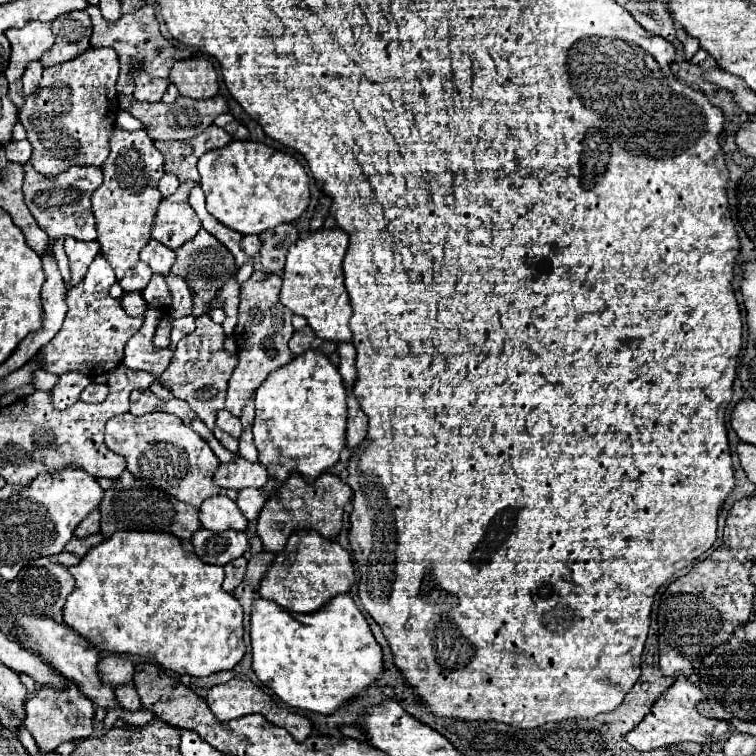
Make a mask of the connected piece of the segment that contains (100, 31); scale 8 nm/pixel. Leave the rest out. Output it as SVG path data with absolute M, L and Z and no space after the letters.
M151 4L139 8L135 14L123 14L123 18L119 22L107 22L97 6L89 6L87 14L93 20L93 36L91 36L91 46L111 46L117 56L119 56L119 64L121 64L121 72L119 72L119 80L117 80L117 92L119 94L133 94L133 78L139 72L149 72L151 76L157 78L169 78L169 72L173 68L173 64L181 58L189 58L191 52L189 50L177 50L161 32L159 32L159 22L155 18L155 8Z

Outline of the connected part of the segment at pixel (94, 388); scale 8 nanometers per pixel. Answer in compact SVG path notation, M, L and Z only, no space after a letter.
M89 384L83 392L81 392L81 400L83 402L103 402L109 394L109 388L105 384Z

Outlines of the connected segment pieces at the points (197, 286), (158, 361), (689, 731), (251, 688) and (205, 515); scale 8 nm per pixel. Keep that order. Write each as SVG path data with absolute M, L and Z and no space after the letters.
M199 230L197 236L187 240L181 248L177 248L175 254L177 254L177 258L175 258L175 264L171 266L171 272L179 274L187 282L187 286L193 294L193 316L201 316L211 310L209 302L215 298L217 290L227 282L227 278L233 276L233 270L235 270L233 256L207 230Z
M151 302L145 312L145 322L137 334L133 334L125 346L123 366L129 370L151 370L161 378L165 366L169 364L173 352L169 348L157 348L153 344L155 330L159 326L165 308L157 302Z
M677 676L677 680L667 688L665 694L657 698L653 704L651 712L641 720L639 726L635 726L631 732L625 734L625 742L633 746L639 752L649 752L655 748L665 748L677 742L699 742L699 744L709 744L711 740L717 740L719 736L729 734L729 726L723 720L717 718L705 718L697 714L697 704L703 700L703 692L699 690L697 684L691 684L685 676Z
M235 676L231 678L229 682L225 684L217 684L213 686L209 692L209 708L213 710L215 718L223 720L223 722L229 722L233 718L239 718L239 716L245 716L245 714L263 714L271 724L275 726L283 726L295 740L303 742L309 734L311 734L311 720L307 716L301 716L301 714L295 714L293 710L287 710L287 708L281 708L269 694L265 694L259 686L255 686L247 676Z
M225 494L211 496L203 502L199 506L199 520L201 520L203 528L215 530L215 532L223 532L229 528L233 528L233 530L245 530L247 528L247 520L243 518L241 510Z

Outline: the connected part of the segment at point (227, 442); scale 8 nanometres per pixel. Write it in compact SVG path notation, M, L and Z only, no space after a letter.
M215 428L213 430L213 434L215 434L215 438L229 450L229 452L233 452L233 454L237 454L237 448L239 448L239 442L233 438L233 436L229 436L227 432L223 432L221 428Z

